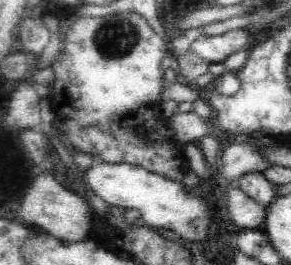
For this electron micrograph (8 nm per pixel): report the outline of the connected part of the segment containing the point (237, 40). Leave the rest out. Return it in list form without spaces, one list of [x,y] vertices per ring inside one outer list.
[[[244,28],[227,31],[216,37],[200,35],[192,44],[191,50],[210,63],[223,62],[229,55],[247,49],[248,31]]]

